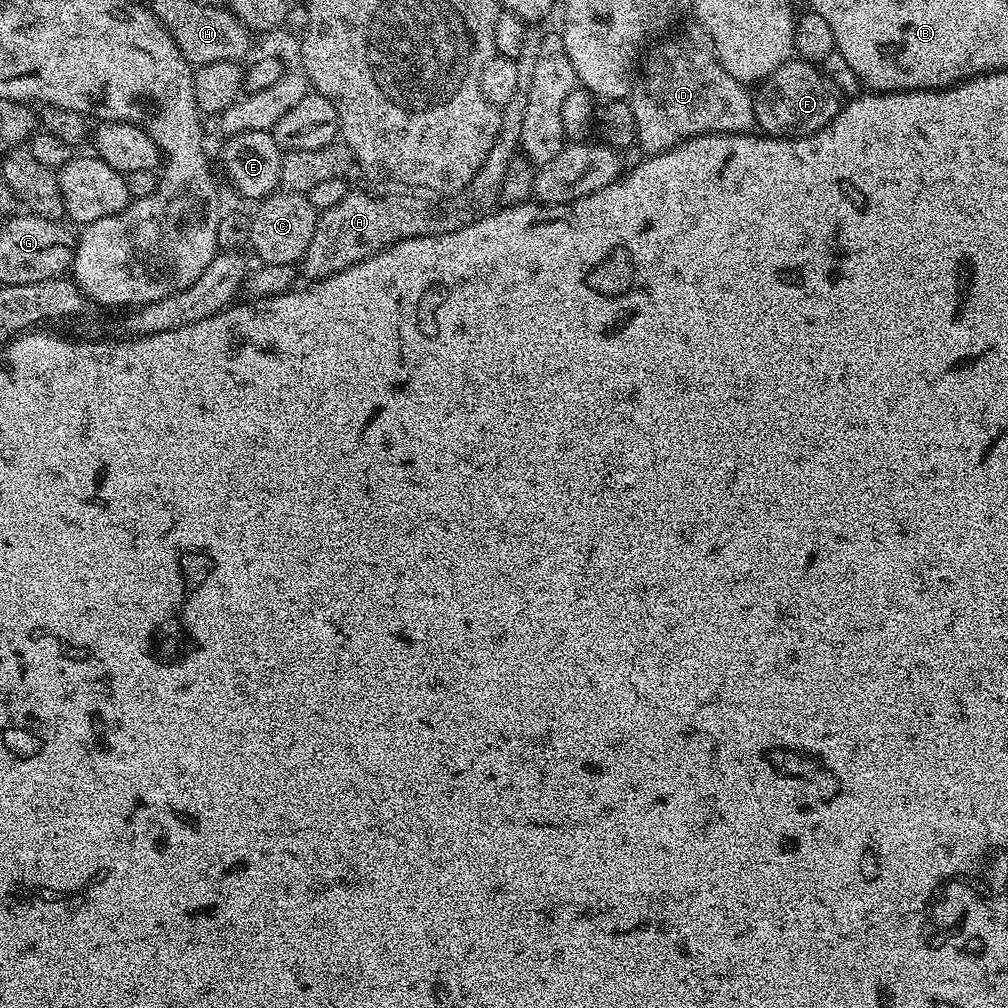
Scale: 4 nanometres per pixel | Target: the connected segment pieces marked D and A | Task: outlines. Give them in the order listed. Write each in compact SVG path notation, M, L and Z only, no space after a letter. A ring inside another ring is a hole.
M693 26L677 36L671 36L664 38L669 40L661 39L647 49L642 60L642 71L635 77L632 85L630 103L634 110L638 148L644 154L659 154L668 152L694 136L751 133L756 123L753 97L745 85L739 84L734 78L730 78L730 74L726 74L706 29Z
M540 26L525 27L522 38L522 54L516 57L518 66L518 86L521 91L515 92L499 109L500 133L486 158L474 174L474 178L461 192L447 197L437 208L428 204L419 204L408 196L371 196L368 192L349 190L334 206L323 209L322 215L314 226L314 238L310 238L310 246L302 261L304 272L309 281L324 280L327 276L338 274L350 266L363 260L369 260L391 248L399 240L409 240L419 236L441 236L447 232L458 230L462 226L470 226L475 220L489 216L497 211L500 204L502 178L506 178L506 170L510 162L518 155L522 138L522 121L526 118L527 88L530 78L534 78L534 62L542 51L542 38L546 34Z

